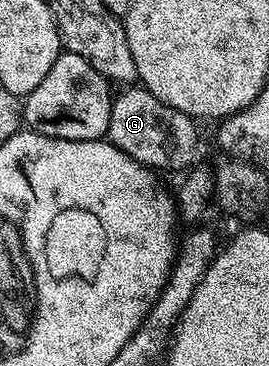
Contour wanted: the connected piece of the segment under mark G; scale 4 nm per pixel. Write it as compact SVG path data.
M128 86L115 97L110 110L110 126L106 137L122 154L134 158L145 168L164 172L180 172L191 169L196 156L197 121L184 112L166 106L154 94L142 86Z

